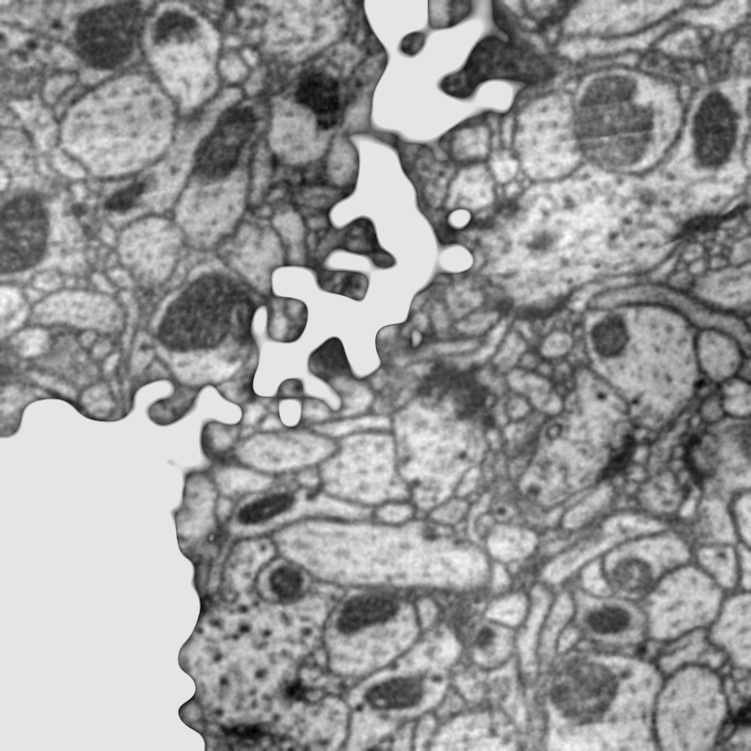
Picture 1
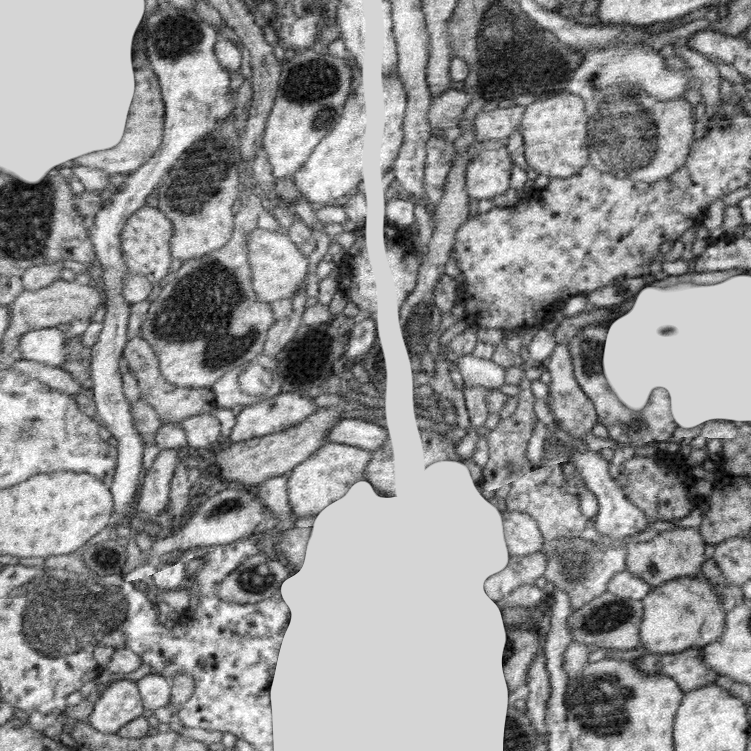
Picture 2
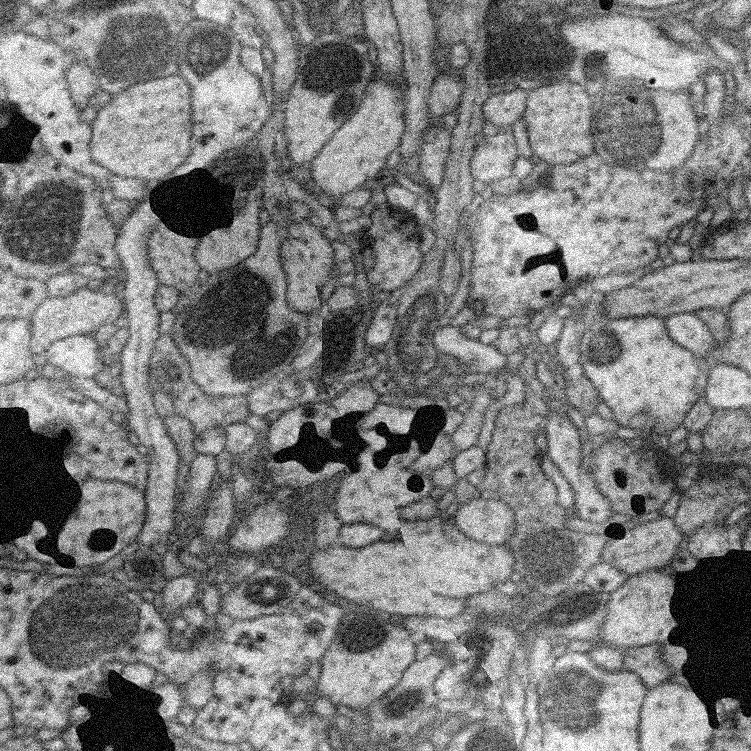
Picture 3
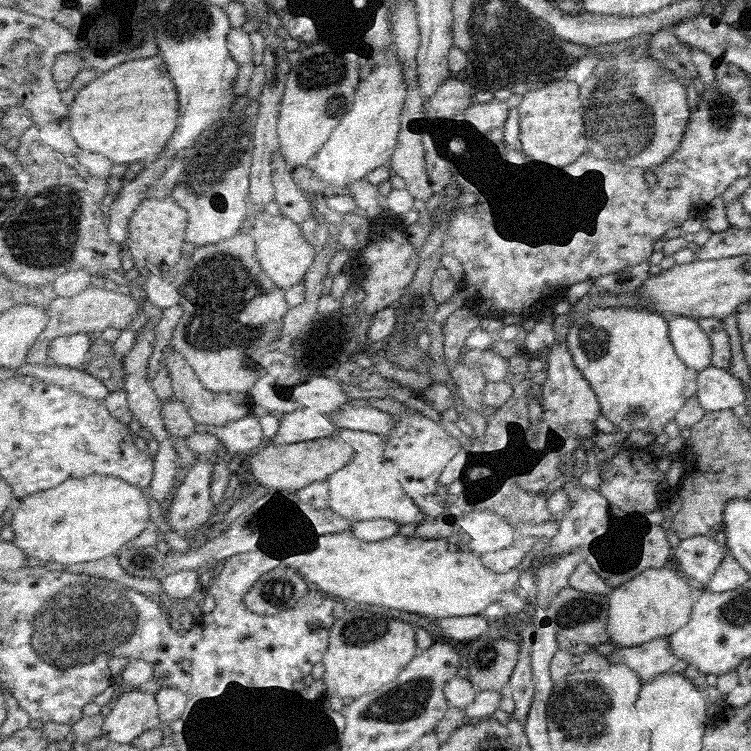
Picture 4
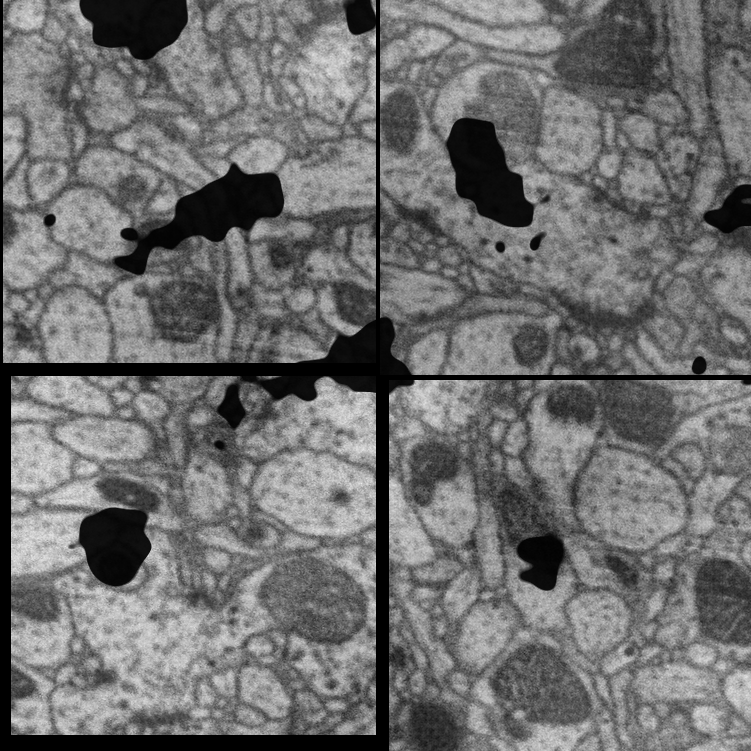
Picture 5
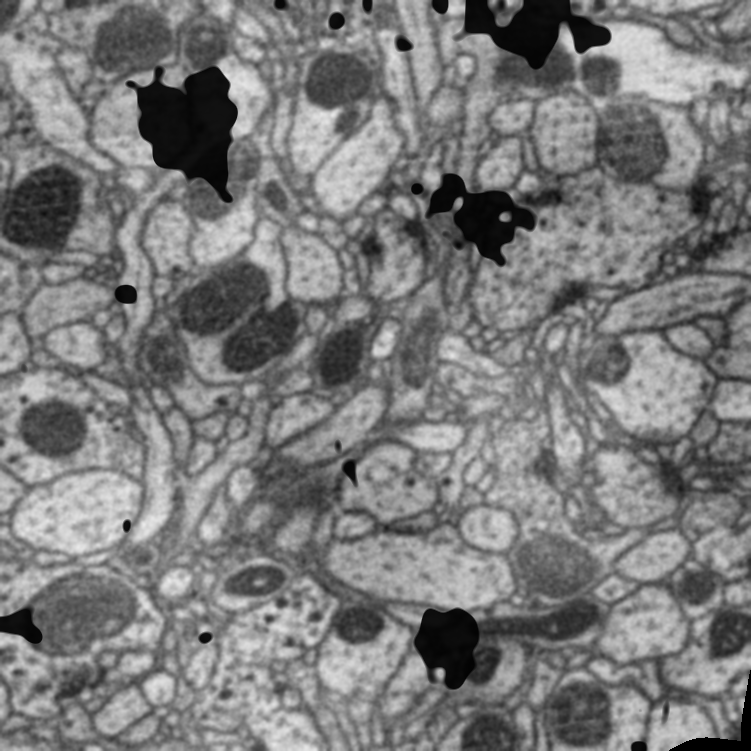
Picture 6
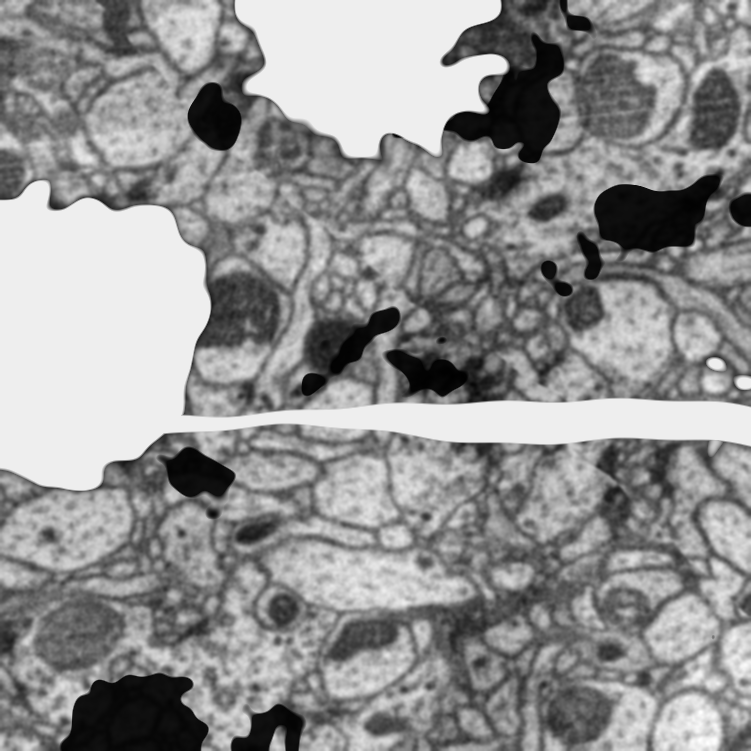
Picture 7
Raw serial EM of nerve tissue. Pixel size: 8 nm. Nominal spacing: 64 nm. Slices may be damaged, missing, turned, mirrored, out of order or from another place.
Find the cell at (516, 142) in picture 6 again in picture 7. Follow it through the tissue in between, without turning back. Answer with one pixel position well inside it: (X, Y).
(473, 164)

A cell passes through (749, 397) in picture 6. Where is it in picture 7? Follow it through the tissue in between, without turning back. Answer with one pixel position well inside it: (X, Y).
(716, 377)

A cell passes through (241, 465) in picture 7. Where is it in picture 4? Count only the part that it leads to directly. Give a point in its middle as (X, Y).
(291, 468)

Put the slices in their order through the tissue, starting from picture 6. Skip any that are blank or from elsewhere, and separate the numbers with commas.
6, 3, 2, 4, 5, 1, 7

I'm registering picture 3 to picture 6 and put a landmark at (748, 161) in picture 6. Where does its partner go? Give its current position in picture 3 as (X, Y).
(744, 150)

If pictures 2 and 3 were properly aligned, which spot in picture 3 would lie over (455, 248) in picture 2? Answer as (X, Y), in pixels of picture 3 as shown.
(459, 235)

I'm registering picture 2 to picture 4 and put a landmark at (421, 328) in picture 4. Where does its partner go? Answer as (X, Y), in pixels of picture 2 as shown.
(424, 339)

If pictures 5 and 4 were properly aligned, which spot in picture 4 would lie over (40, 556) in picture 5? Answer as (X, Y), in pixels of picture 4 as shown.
(354, 582)

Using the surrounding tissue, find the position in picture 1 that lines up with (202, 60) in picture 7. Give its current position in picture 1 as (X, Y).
(198, 91)

